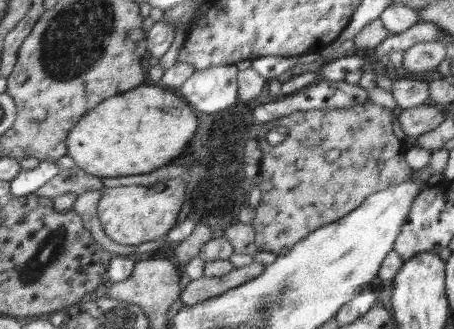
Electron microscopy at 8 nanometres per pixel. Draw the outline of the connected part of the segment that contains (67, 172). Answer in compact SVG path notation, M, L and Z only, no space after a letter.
M68 163L48 183L34 191L42 197L55 198L67 193L80 195L91 189L105 189L100 177L92 177L81 167Z

